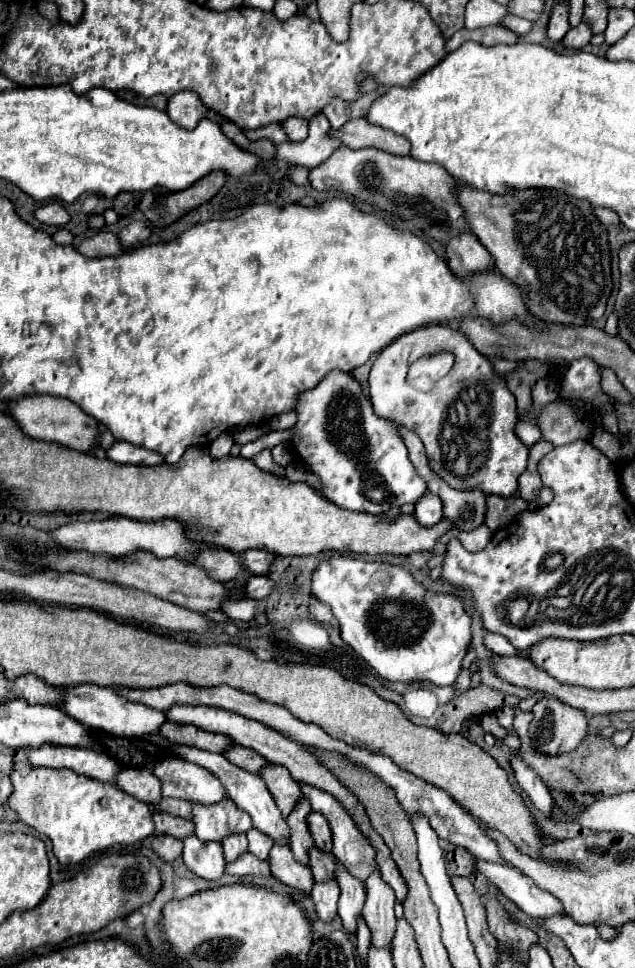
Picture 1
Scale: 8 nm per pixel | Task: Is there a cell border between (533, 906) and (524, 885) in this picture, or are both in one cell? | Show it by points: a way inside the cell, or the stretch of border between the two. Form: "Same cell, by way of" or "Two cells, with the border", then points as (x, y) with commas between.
Same cell, by way of (531, 904)

